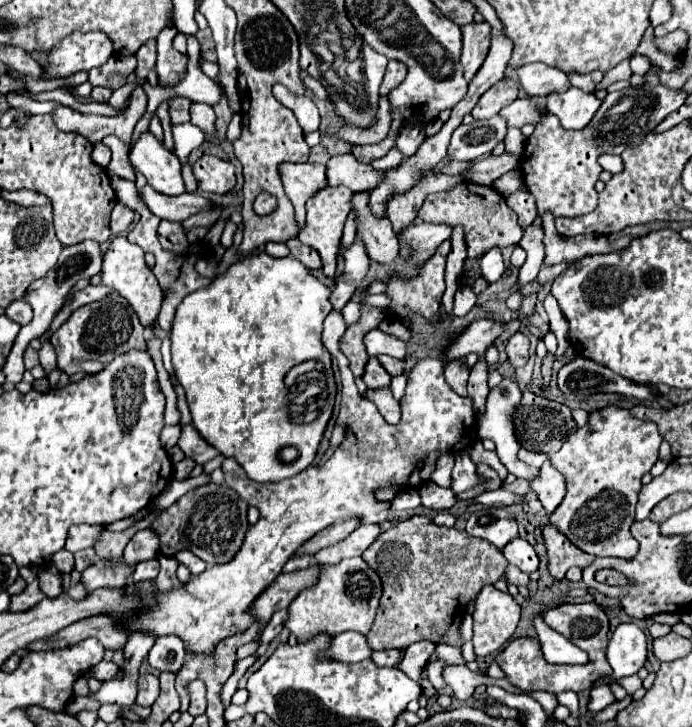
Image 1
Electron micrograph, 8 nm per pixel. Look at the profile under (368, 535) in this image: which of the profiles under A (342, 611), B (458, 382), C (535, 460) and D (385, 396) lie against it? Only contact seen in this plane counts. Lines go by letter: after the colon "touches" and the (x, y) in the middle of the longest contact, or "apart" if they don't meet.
A: touches (339, 561)
B: apart
C: apart
D: apart

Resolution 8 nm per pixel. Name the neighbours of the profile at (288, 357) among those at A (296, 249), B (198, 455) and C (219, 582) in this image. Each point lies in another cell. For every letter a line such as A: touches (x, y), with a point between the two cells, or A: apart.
A: touches (300, 262)
B: touches (204, 438)
C: touches (263, 482)

